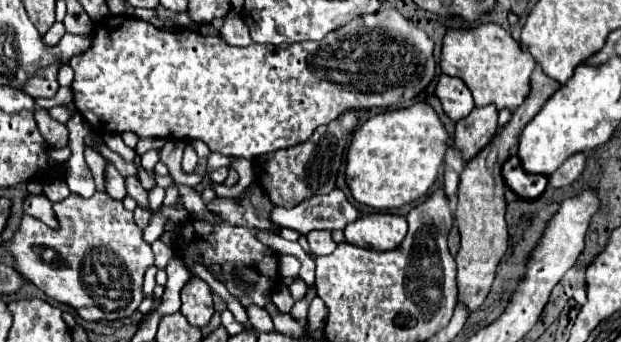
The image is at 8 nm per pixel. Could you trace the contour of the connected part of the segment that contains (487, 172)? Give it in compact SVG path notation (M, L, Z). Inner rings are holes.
M536 66L532 74L532 90L524 104L514 110L512 120L500 130L498 136L492 138L492 144L484 148L472 162L468 162L460 174L458 184L458 210L456 210L456 222L460 228L460 250L456 254L456 286L458 286L458 302L468 308L468 314L478 310L492 286L494 272L498 262L502 260L506 248L508 248L508 232L504 222L504 178L502 178L502 164L510 156L510 148L518 144L518 136L522 128L538 114L538 108L544 106L544 102L560 88L558 82L548 78L540 72L540 66Z

